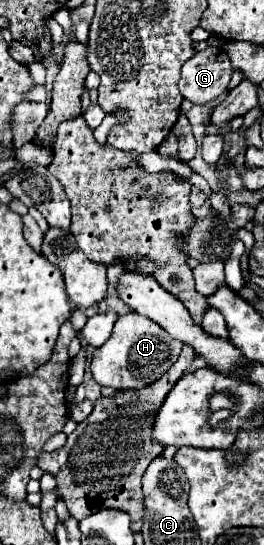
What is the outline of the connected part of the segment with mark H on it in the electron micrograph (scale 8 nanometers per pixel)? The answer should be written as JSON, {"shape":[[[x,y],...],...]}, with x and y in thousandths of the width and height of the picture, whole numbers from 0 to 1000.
{"shape":[[[492,572],[439,587],[424,617],[379,639],[364,639],[341,675],[356,697],[379,708],[424,708],[439,716],[545,712],[636,683],[636,675],[667,664],[682,642],[682,628],[621,609],[614,598],[538,576]]]}

